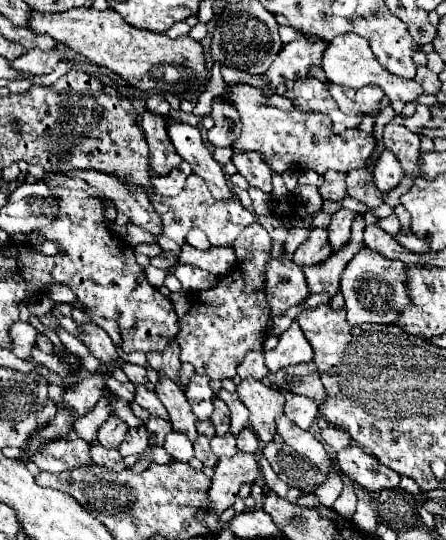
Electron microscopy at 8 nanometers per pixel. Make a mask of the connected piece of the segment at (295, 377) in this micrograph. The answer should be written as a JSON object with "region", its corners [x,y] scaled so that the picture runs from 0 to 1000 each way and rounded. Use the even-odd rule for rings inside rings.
{"region":[[[686,670],[686,674],[664,674],[664,678],[641,678],[623,689],[605,689],[601,704],[641,726],[655,730],[673,730],[673,733],[691,733],[700,737],[709,748],[726,744],[726,715],[717,707],[717,693],[709,685],[704,670]]]}

